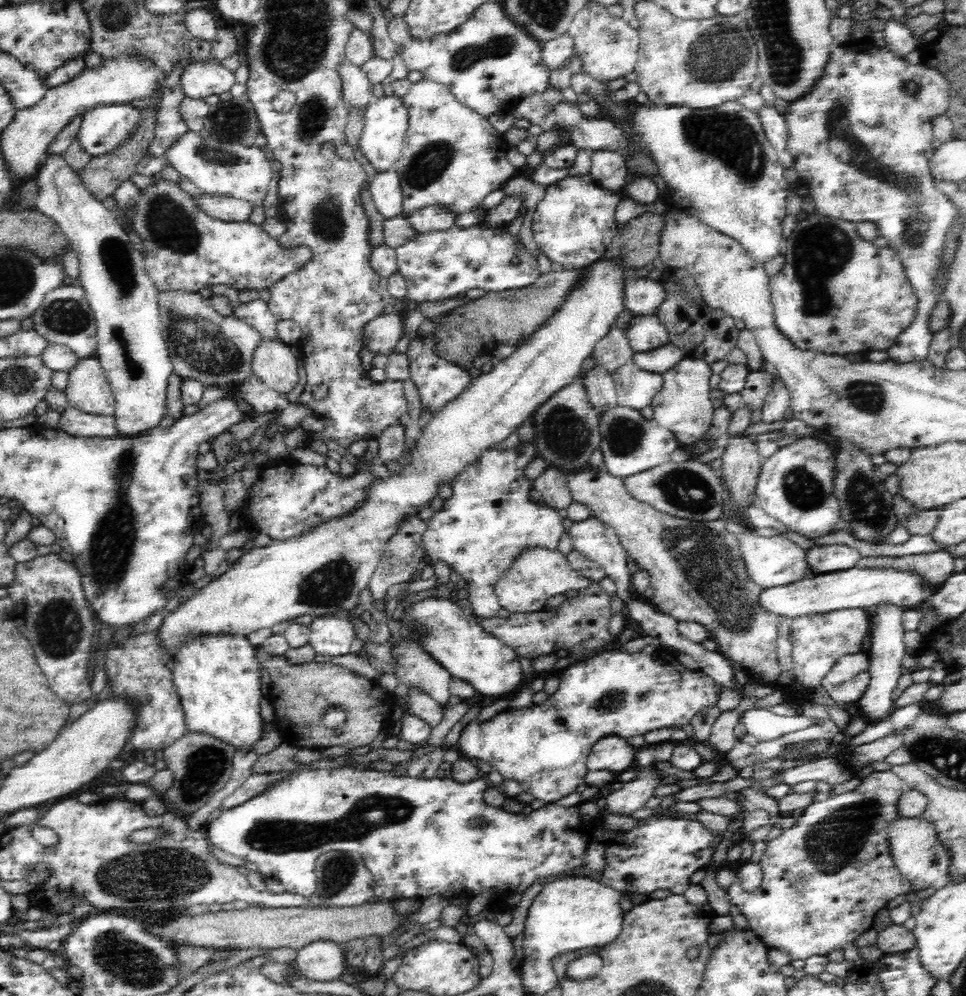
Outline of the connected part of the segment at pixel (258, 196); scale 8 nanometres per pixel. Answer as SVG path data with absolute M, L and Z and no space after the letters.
M186 132L166 155L166 161L182 177L194 182L205 193L224 195L248 202L255 206L262 205L268 196L268 188L274 176L274 161L264 148L243 146L232 140L219 142L214 138L202 138L200 133Z

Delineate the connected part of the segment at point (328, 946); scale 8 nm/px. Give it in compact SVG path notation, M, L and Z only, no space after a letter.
M331 939L314 940L297 950L293 964L310 980L338 980L345 968L345 951Z

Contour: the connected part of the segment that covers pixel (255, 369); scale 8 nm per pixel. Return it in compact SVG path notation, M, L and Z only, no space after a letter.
M262 338L252 354L252 373L285 396L298 384L298 358L291 345Z

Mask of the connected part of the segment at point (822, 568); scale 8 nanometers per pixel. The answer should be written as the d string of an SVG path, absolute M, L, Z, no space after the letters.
M844 544L816 545L808 550L804 560L815 574L838 572L856 567L863 556L852 546Z

